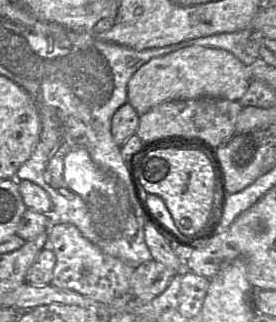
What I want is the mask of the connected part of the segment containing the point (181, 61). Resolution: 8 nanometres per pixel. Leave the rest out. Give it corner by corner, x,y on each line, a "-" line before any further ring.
188,46
143,64
128,81
128,102
142,115
170,100
215,97
237,101
246,93
250,82
248,67
232,53
213,47

